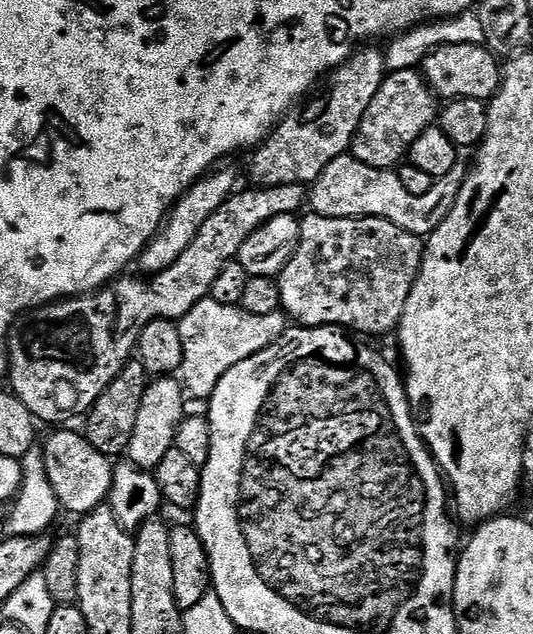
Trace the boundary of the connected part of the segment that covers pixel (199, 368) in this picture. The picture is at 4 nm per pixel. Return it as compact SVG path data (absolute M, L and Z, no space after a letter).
M207 299L202 301L188 315L177 322L177 329L182 344L182 361L178 375L185 392L202 401L209 400L227 371L254 357L266 353L281 337L288 332L288 318L285 312L272 315L248 315L236 305L221 305Z

